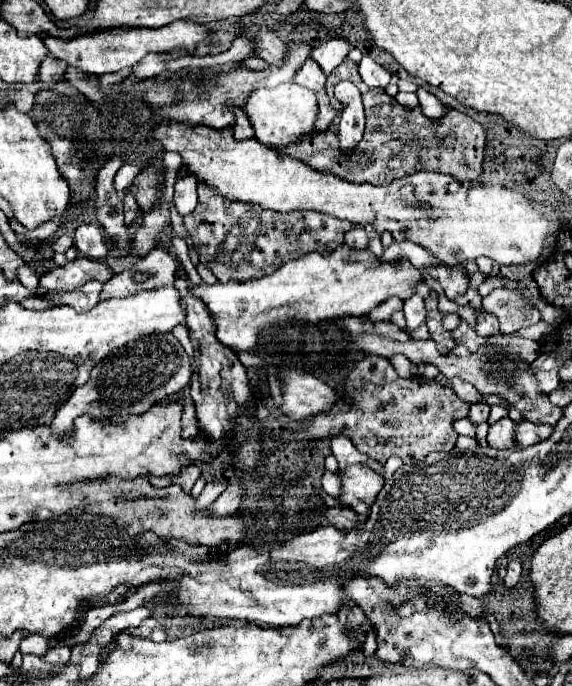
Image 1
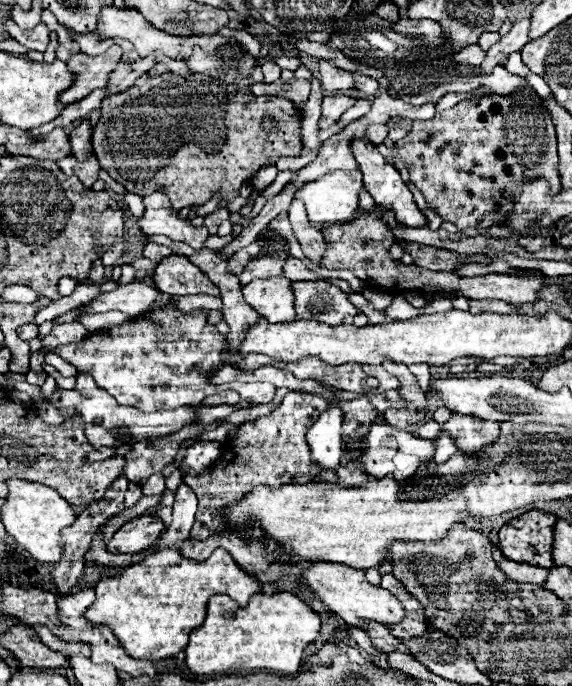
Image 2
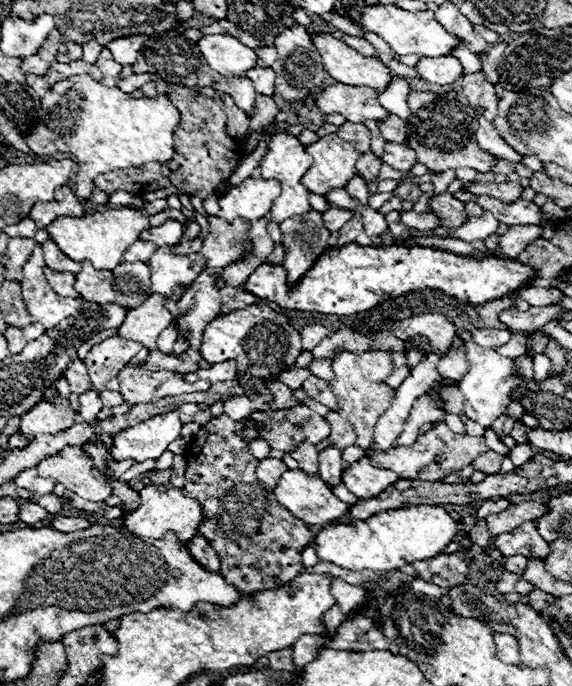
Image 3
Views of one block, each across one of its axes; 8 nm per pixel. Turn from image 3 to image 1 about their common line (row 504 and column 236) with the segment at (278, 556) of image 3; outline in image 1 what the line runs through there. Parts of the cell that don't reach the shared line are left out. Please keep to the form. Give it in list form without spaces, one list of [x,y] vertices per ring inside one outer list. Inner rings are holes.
[[[198,182],[198,206],[192,214],[184,216],[184,224],[192,238],[194,250],[200,256],[200,262],[204,266],[208,266],[216,278],[224,280],[224,284],[228,280],[256,280],[260,276],[268,276],[268,274],[276,272],[276,268],[280,268],[288,260],[300,258],[308,252],[320,252],[320,254],[332,252],[334,248],[338,248],[344,242],[344,234],[352,228],[352,224],[348,224],[346,220],[340,220],[336,216],[328,216],[322,212],[318,214],[318,212],[300,210],[300,212],[280,214],[274,210],[264,210],[258,204],[228,200],[204,182]]]

